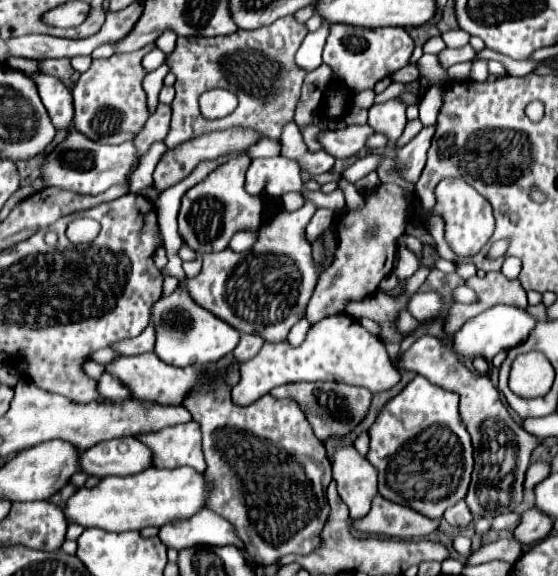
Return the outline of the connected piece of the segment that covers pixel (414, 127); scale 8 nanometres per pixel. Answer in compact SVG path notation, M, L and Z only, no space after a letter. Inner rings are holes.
M413 119L413 121L409 121L407 123L407 127L405 127L405 131L403 131L403 135L399 137L399 141L397 141L397 147L403 147L403 145L407 145L419 131L423 129L423 125L421 125L421 121L419 119Z

